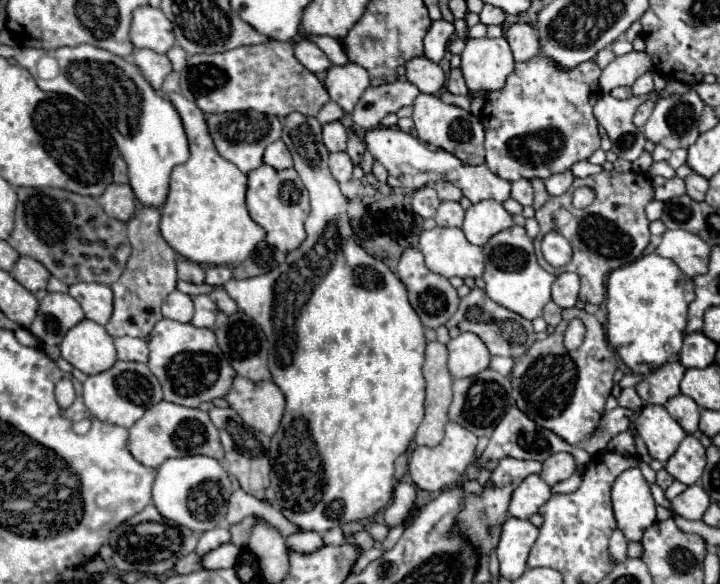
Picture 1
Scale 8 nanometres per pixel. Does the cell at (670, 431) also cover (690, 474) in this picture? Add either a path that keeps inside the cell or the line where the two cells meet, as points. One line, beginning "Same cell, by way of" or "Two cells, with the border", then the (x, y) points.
Two cells, with the border (665, 463), (671, 458), (672, 453), (675, 453), (686, 433)

